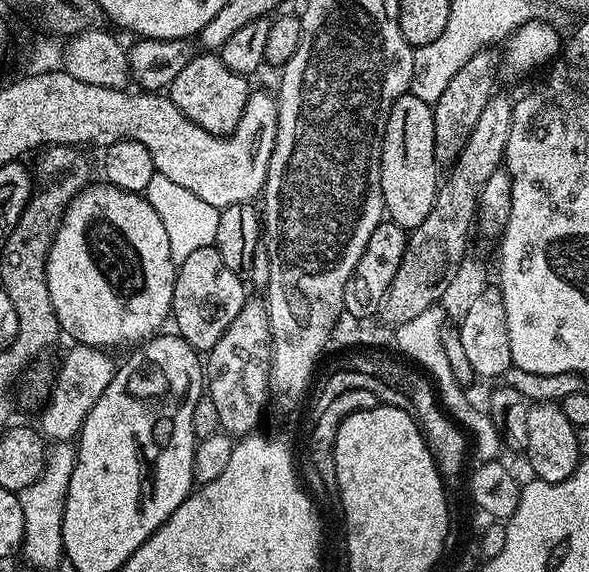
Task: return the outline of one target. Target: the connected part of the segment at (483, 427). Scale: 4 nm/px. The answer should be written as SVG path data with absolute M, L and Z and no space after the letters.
M440 305L432 306L427 308L427 312L407 320L407 324L396 327L397 346L406 354L404 357L410 363L420 367L431 379L446 414L465 431L475 458L477 454L476 461L496 462L503 454L501 433L495 428L488 409L481 407L480 410L475 403L469 402L468 396L465 395L466 391L456 382L454 373L451 372L450 361L447 360L446 349L443 348L443 336L447 333L447 326L445 326L445 314L441 309Z

